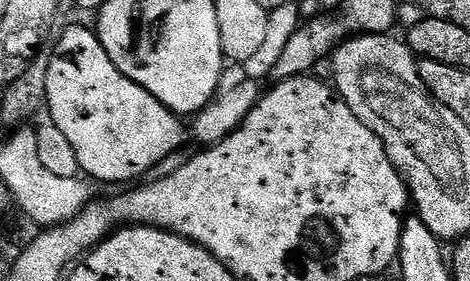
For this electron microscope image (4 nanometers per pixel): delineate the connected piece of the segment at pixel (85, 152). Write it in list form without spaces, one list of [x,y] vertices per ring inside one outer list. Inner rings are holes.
[[[80,25],[70,26],[61,35],[56,50],[48,57],[46,109],[47,112],[52,112],[51,124],[56,125],[58,131],[66,135],[70,147],[74,147],[74,155],[78,155],[80,173],[87,175],[93,182],[139,182],[143,173],[151,174],[154,166],[168,161],[171,153],[183,143],[184,133],[186,137],[186,125],[180,122],[183,120],[177,114],[171,113],[158,99],[154,99],[150,91],[122,75],[122,71],[114,67],[110,55],[106,55],[95,32],[91,28],[83,29]]]

